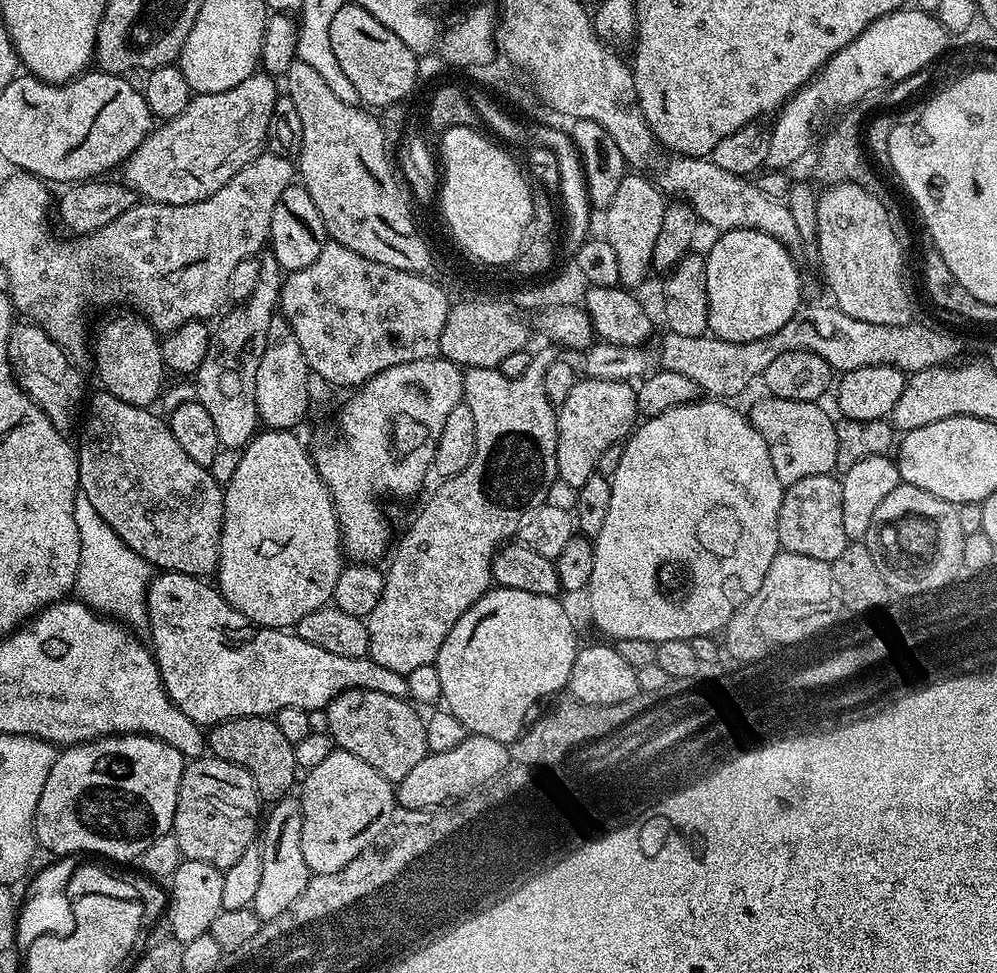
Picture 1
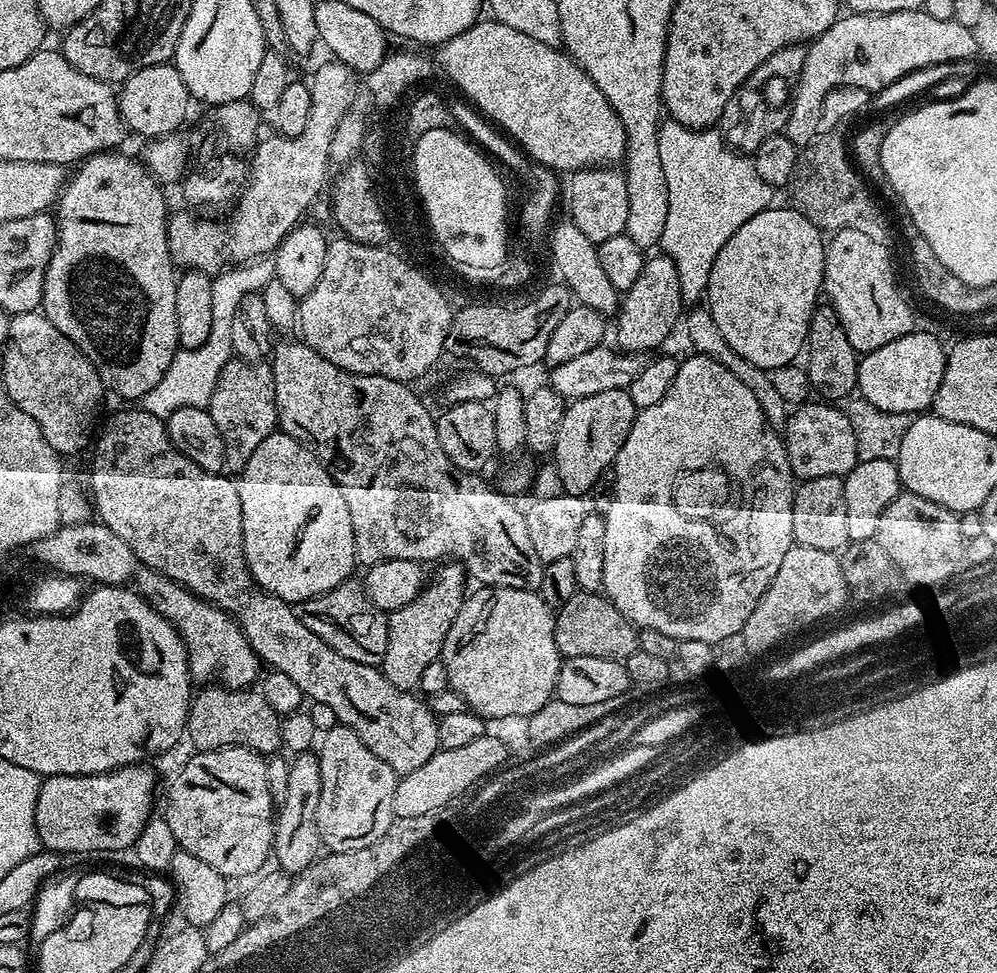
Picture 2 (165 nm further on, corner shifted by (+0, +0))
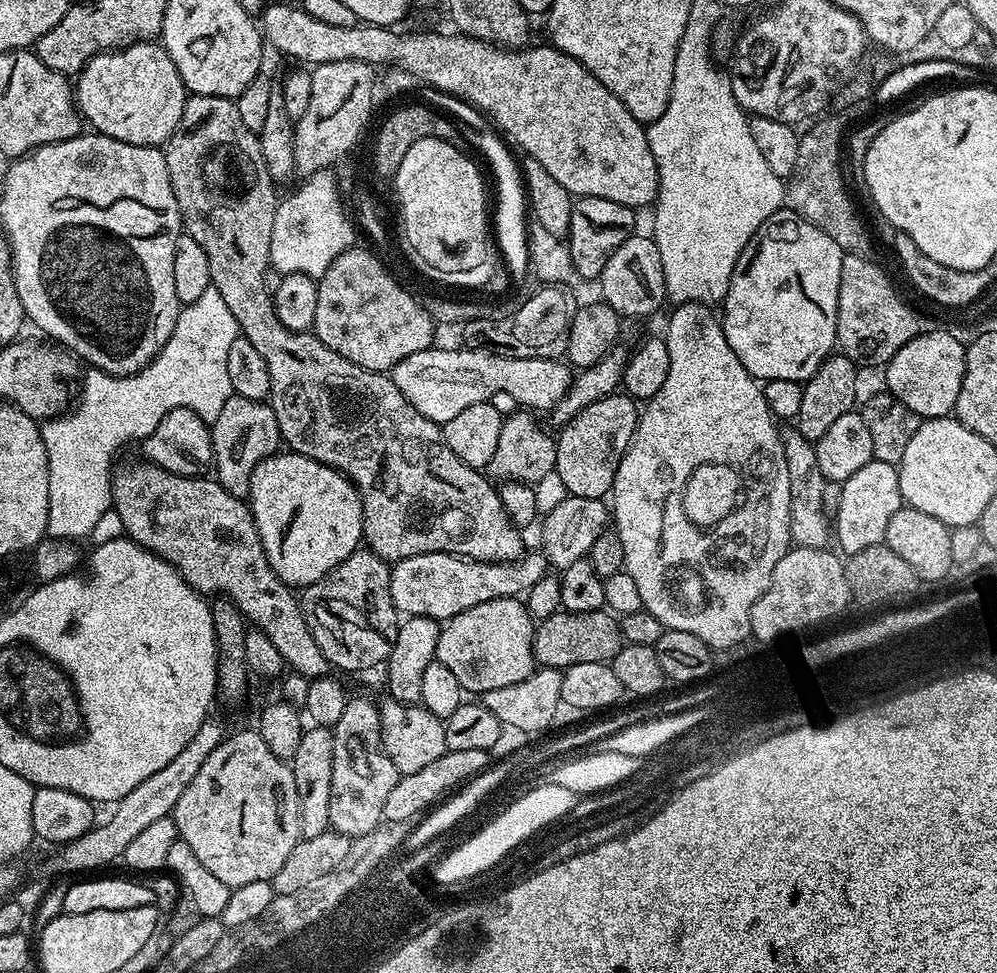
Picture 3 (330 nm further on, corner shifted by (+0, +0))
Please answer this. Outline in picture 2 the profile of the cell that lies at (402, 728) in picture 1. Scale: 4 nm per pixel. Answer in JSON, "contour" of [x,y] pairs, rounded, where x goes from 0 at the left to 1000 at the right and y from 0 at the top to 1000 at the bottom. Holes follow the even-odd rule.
{"contour":[[[124,417],[121,423],[114,424],[109,430],[108,437],[101,442],[100,449],[97,452],[95,449],[94,458],[95,454],[96,461],[92,465],[92,504],[90,502],[90,514],[94,519],[95,529],[98,531],[99,538],[106,540],[110,545],[114,545],[114,549],[118,549],[118,553],[122,553],[122,557],[126,557],[126,561],[130,561],[132,568],[147,584],[153,584],[154,587],[161,588],[163,592],[179,598],[184,604],[190,604],[196,613],[202,613],[204,617],[211,618],[212,621],[216,621],[223,628],[233,632],[240,639],[242,647],[247,652],[251,664],[270,688],[278,691],[289,691],[291,697],[295,697],[299,709],[303,709],[310,720],[323,726],[331,726],[331,730],[335,730],[338,741],[348,746],[351,750],[355,750],[355,754],[359,754],[359,758],[363,758],[363,763],[367,763],[367,767],[371,767],[371,771],[375,771],[375,775],[379,775],[379,779],[383,779],[383,783],[387,783],[387,787],[394,789],[397,794],[404,795],[411,791],[419,791],[419,787],[423,787],[426,783],[431,783],[431,779],[435,779],[435,775],[442,770],[439,763],[439,737],[430,730],[428,723],[420,714],[395,705],[387,698],[380,686],[364,682],[363,680],[355,680],[351,676],[343,676],[343,672],[339,672],[339,668],[327,664],[327,660],[323,660],[323,656],[319,656],[319,652],[315,652],[315,647],[310,647],[298,635],[294,622],[275,610],[267,608],[263,602],[259,602],[259,598],[251,590],[249,579],[247,578],[245,554],[243,553],[243,512],[239,512],[239,496],[232,488],[208,485],[203,483],[203,479],[199,479],[199,475],[191,475],[191,471],[187,471],[187,467],[183,467],[169,453],[168,435],[161,429],[150,425],[142,417]]]}

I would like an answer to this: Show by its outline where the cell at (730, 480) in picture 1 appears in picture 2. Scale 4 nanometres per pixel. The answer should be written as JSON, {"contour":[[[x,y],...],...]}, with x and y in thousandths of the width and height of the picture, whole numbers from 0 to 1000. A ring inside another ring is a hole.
{"contour":[[[693,365],[681,371],[682,379],[680,384],[676,384],[676,393],[672,393],[672,401],[668,401],[668,409],[664,409],[660,417],[648,417],[639,422],[632,438],[632,446],[628,446],[628,454],[624,454],[624,462],[620,462],[618,468],[618,498],[613,508],[614,515],[610,525],[605,527],[608,553],[604,573],[604,608],[639,646],[661,647],[663,652],[672,652],[672,656],[680,660],[703,658],[715,664],[722,664],[726,657],[732,656],[747,642],[746,634],[756,631],[756,623],[760,623],[764,610],[768,610],[776,590],[780,590],[780,582],[784,582],[788,565],[794,563],[796,490],[783,445],[771,436],[752,397],[748,397],[748,393],[740,393],[740,388],[736,388],[736,384],[732,384],[732,380],[724,376],[724,372],[711,366]]]}

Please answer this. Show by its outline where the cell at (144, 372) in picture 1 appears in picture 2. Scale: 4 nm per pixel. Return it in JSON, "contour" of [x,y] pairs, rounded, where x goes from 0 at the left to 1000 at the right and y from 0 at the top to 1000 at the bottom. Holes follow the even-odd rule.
{"contour":[[[123,155],[98,156],[89,160],[87,164],[79,165],[76,178],[71,178],[65,188],[64,196],[54,211],[54,225],[56,228],[56,255],[52,258],[48,272],[44,279],[44,297],[42,298],[42,322],[62,341],[68,344],[71,351],[89,369],[101,386],[101,393],[109,404],[117,403],[124,413],[136,413],[146,406],[158,393],[162,393],[162,384],[171,376],[181,358],[179,347],[179,327],[175,327],[175,302],[179,287],[178,276],[173,270],[171,253],[169,252],[169,224],[171,213],[164,207],[165,194],[161,186],[157,185],[139,163],[132,160],[123,160]]]}

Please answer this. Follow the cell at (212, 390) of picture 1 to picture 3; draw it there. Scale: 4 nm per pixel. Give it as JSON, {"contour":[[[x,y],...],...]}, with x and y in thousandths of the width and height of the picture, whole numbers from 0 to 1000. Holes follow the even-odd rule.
{"contour":[[[234,405],[227,417],[223,417],[223,425],[219,425],[219,430],[212,433],[211,439],[216,492],[231,508],[248,511],[255,479],[259,479],[259,475],[269,469],[276,469],[283,456],[279,430],[272,414]]]}

